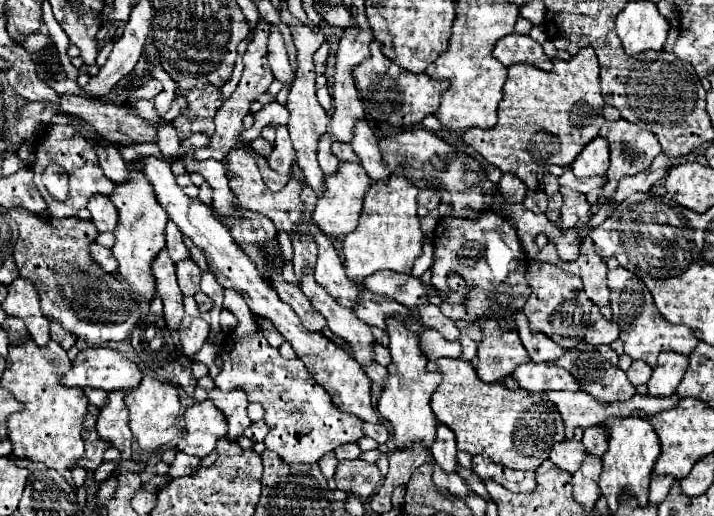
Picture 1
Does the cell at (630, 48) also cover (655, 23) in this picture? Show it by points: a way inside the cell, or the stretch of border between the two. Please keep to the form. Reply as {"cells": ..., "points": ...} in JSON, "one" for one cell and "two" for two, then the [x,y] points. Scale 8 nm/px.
{"cells":"one","points":[[643,33]]}

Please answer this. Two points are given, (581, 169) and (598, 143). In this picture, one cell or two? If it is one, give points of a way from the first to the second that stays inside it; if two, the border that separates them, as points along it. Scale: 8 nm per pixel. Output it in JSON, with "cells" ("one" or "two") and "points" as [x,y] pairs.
{"cells":"one","points":[[584,171],[596,163]]}

